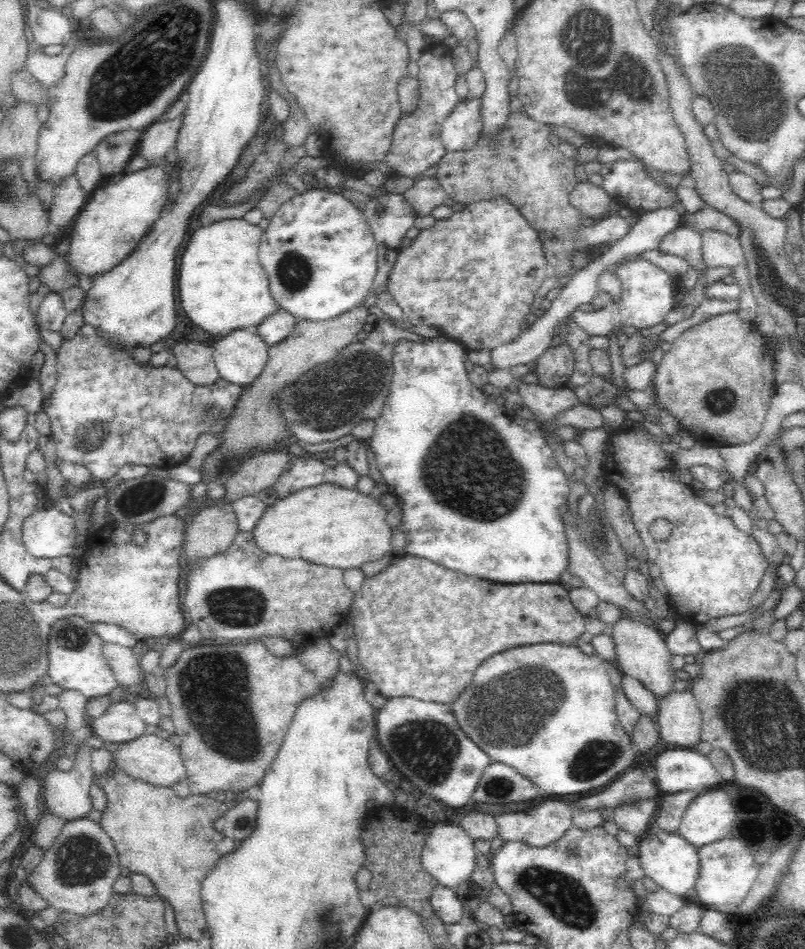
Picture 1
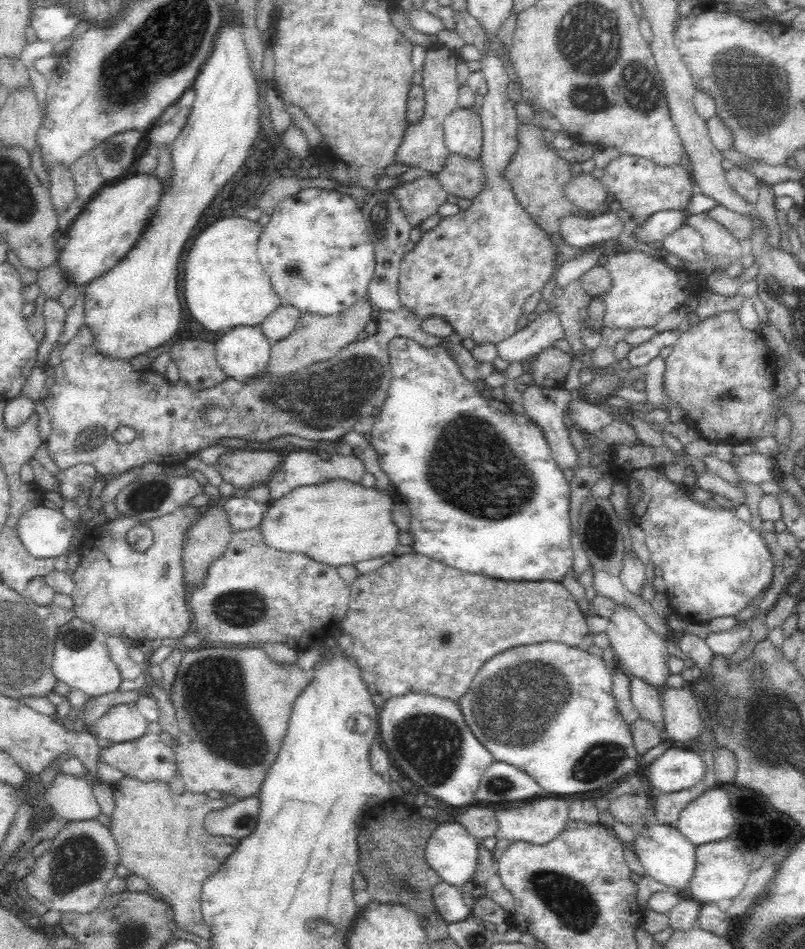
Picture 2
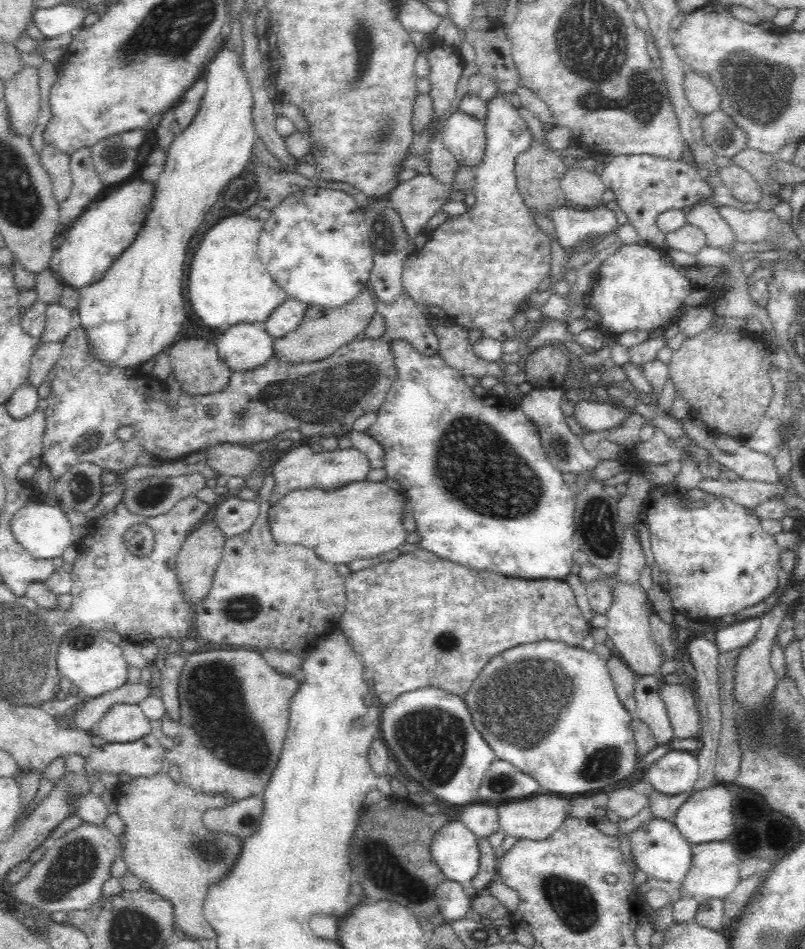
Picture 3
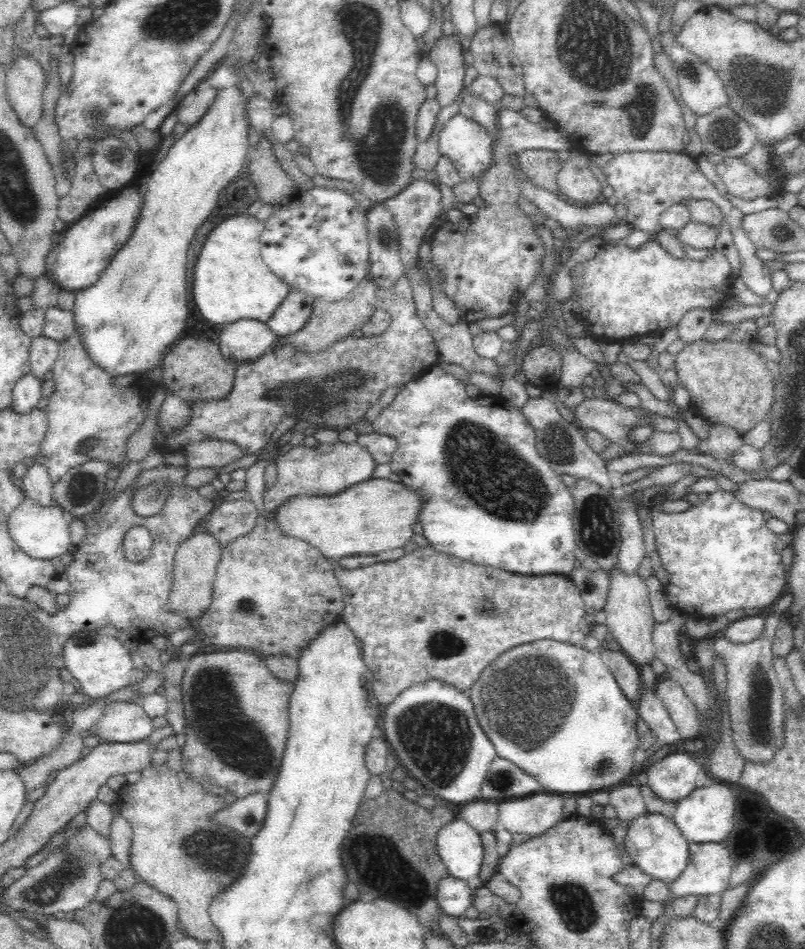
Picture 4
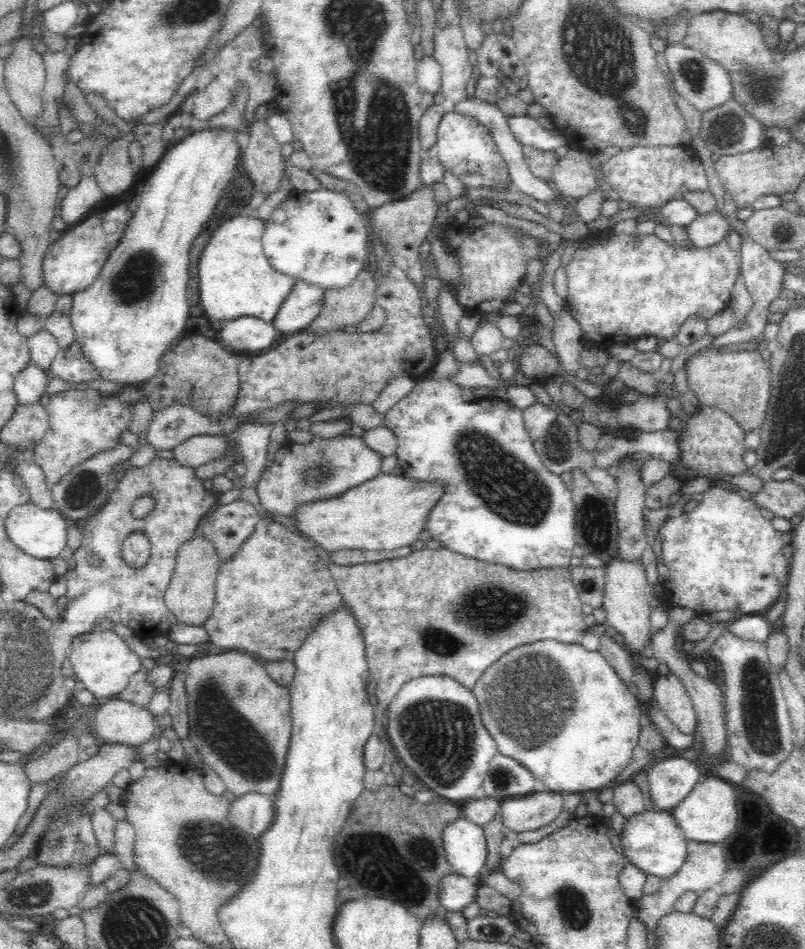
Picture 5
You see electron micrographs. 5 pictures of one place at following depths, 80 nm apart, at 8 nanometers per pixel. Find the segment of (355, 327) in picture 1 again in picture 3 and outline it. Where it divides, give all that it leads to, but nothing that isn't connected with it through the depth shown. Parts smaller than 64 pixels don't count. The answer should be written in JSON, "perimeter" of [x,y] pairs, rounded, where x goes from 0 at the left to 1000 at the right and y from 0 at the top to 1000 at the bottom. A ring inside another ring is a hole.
{"perimeter":[[[452,302],[437,318],[420,325],[407,326],[383,322],[370,346],[354,352],[350,356],[339,357],[339,375],[343,380],[366,385],[374,381],[390,381],[407,377],[424,365],[439,359],[450,352],[458,338],[467,330],[466,314],[462,307]]]}

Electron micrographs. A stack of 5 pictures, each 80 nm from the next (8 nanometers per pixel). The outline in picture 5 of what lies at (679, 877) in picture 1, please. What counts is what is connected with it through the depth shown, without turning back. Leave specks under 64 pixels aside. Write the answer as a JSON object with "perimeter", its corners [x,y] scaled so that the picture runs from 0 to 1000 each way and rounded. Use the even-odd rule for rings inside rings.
{"perimeter":[[[805,851],[779,862],[770,882],[775,902],[802,922],[817,923],[825,927],[840,923],[842,917],[850,913],[855,900],[855,885],[848,875],[840,868],[834,855]]]}

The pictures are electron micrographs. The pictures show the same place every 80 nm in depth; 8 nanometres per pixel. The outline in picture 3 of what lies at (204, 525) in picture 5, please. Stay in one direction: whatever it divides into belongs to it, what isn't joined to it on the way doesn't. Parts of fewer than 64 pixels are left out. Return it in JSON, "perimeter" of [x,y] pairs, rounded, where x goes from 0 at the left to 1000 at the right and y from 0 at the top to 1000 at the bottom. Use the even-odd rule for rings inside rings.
{"perimeter":[[[292,519],[271,531],[266,540],[268,551],[281,566],[291,566],[311,558],[319,550],[323,536],[317,527],[303,527]]]}

